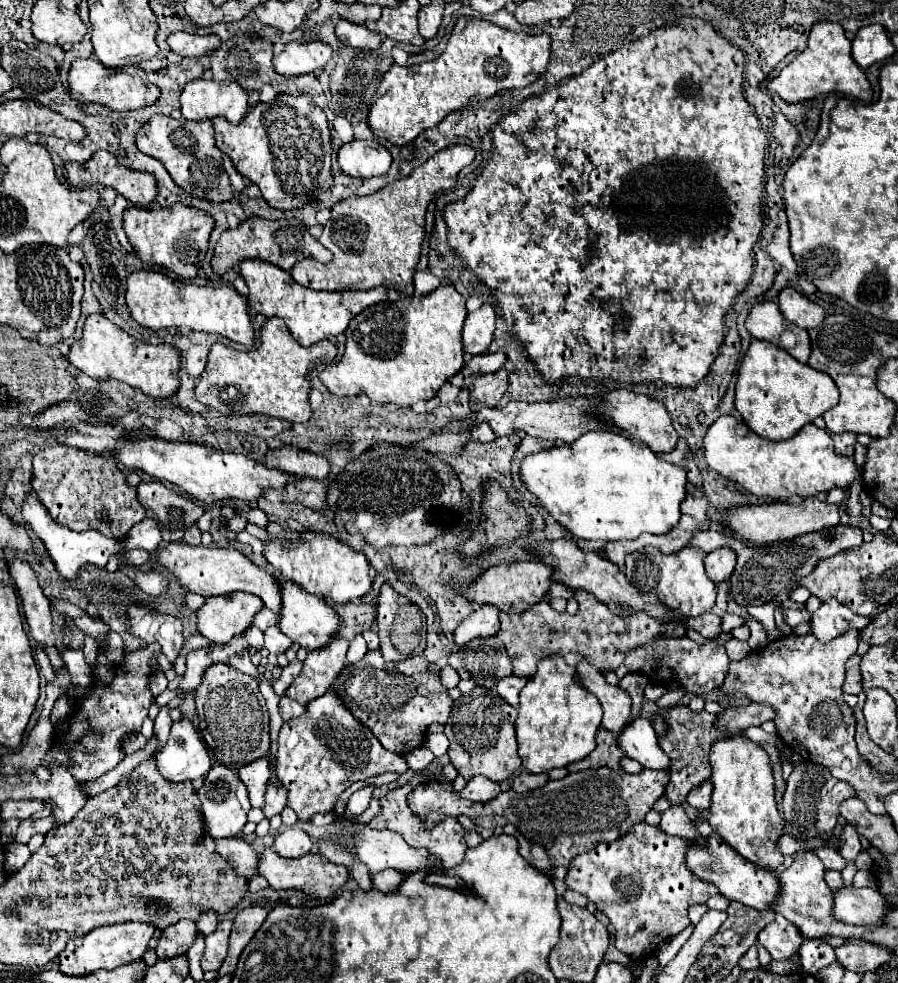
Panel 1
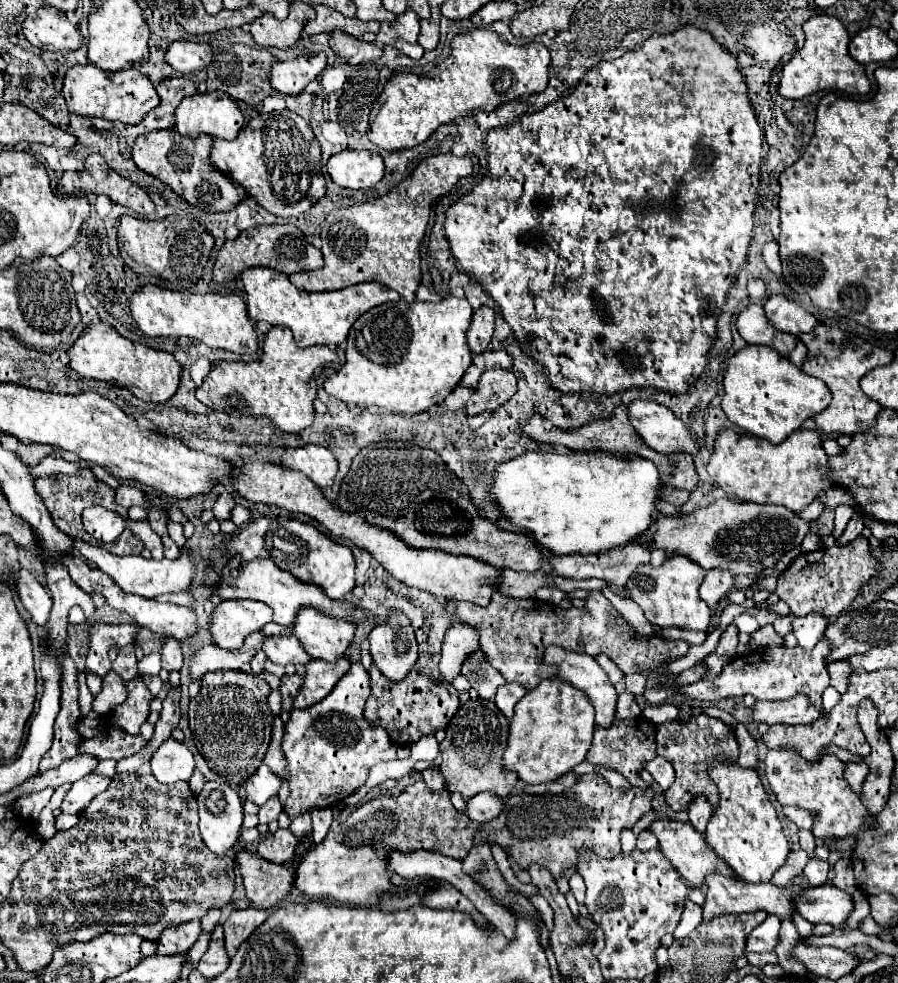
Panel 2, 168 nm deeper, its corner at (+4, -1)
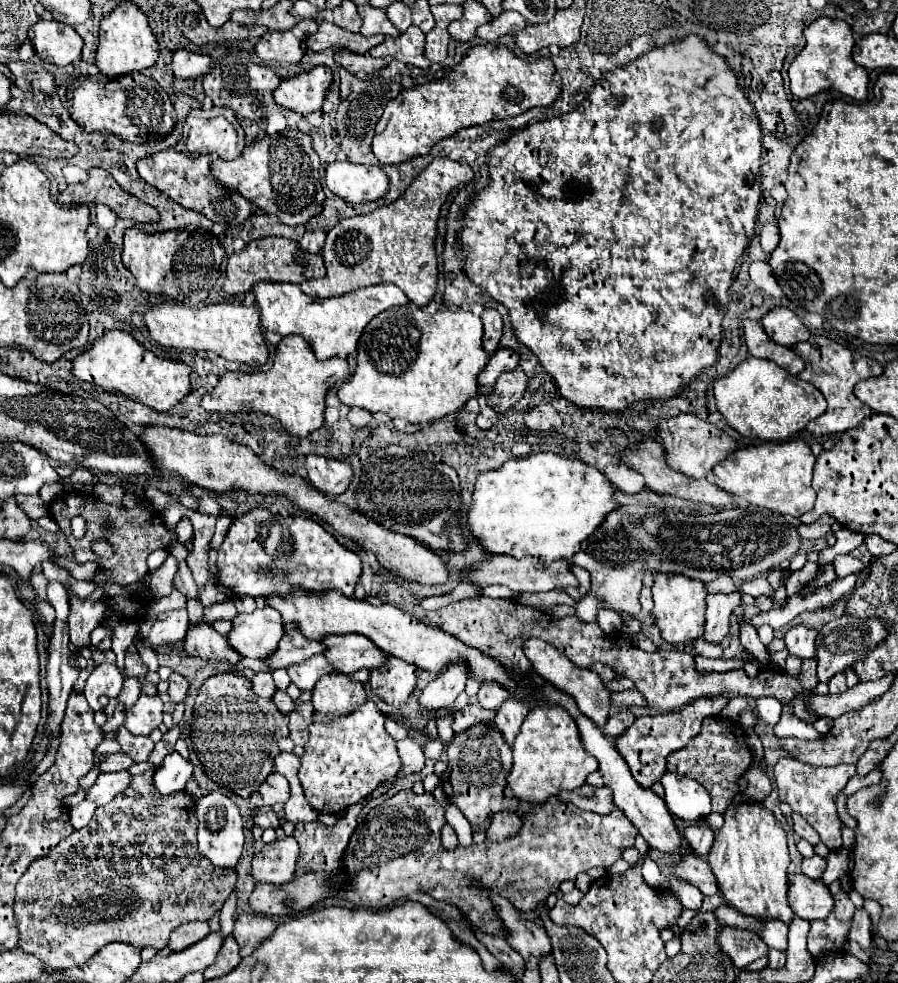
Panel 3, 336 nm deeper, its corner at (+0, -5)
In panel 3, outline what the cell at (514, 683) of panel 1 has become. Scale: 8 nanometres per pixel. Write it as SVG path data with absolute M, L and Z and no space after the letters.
M508 697L508 699L500 705L500 709L496 711L494 723L496 723L498 731L502 733L502 737L506 739L508 745L514 743L514 739L516 739L516 735L518 735L518 731L520 731L520 725L522 725L524 717L528 715L528 711L530 711L530 709L528 709L526 703L518 701L518 699L512 699L512 697Z

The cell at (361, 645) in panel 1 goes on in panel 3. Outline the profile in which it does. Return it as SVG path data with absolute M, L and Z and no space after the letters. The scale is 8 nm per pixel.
M366 699L366 703L360 705L358 711L354 711L352 715L334 719L330 723L312 723L310 725L310 739L304 747L306 749L304 755L300 757L302 767L298 771L298 777L304 787L306 801L318 813L340 813L340 811L348 809L350 805L368 797L380 783L388 781L390 777L394 777L400 771L402 761L396 751L396 741L386 733L384 721L386 721L386 717L376 707L376 703L372 699Z

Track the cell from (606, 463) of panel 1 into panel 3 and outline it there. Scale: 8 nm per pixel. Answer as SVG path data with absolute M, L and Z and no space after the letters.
M534 453L478 475L466 525L490 555L510 555L514 559L530 555L550 565L558 559L570 559L580 549L580 543L596 531L606 513L618 507L614 495L612 483L580 459Z

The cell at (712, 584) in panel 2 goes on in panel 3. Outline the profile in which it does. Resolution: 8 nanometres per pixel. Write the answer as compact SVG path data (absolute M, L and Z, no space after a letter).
M710 593L706 597L706 629L704 629L704 639L708 643L720 643L730 627L730 615L732 611L740 605L740 595L738 593Z

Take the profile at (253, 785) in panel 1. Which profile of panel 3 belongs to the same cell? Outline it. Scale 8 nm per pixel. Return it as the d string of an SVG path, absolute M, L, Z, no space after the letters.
M272 773L272 775L262 783L262 787L260 787L258 793L260 793L262 799L264 799L264 807L270 809L270 807L274 807L274 805L278 805L278 803L284 805L284 803L288 801L288 797L290 797L290 785L288 785L288 781L286 781L284 775Z

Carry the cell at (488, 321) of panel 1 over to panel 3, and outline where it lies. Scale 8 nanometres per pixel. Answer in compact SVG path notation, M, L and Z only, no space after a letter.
M484 309L482 313L484 323L484 351L494 353L498 349L500 337L502 337L502 317L496 309Z

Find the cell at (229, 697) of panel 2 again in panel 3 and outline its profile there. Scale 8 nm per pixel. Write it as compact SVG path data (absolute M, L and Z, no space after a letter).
M218 673L204 681L194 705L192 747L206 771L206 775L248 799L274 771L274 757L280 753L278 739L288 737L286 715L282 715L272 699L260 699L252 693L250 681L244 675Z

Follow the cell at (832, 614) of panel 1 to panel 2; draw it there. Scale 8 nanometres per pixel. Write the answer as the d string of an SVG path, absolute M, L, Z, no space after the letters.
M810 613L806 617L794 617L792 621L792 631L798 639L798 645L804 649L814 649L814 645L824 637L826 627L828 619L818 613Z

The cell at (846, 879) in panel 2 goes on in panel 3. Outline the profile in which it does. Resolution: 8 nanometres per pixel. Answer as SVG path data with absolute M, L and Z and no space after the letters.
M846 891L834 897L834 909L824 919L824 923L810 923L808 951L814 959L826 953L844 953L844 943L850 933L850 923L856 907L848 899Z

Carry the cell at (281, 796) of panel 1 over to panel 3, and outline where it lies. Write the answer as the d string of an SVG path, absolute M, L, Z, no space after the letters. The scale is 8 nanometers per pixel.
M270 809L270 811L262 811L262 813L258 813L256 817L254 817L254 823L258 825L258 827L262 827L262 829L276 829L280 823L278 823L278 817L276 817L276 813Z

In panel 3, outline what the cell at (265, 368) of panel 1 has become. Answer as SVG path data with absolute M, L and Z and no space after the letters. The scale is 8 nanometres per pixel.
M300 335L284 337L278 343L276 359L272 369L262 373L242 373L228 371L220 377L212 393L204 397L210 401L210 411L216 413L236 413L236 411L260 411L276 417L286 431L296 437L308 437L312 431L320 429L324 423L324 399L332 383L348 379L348 361L342 357L332 357L328 361L318 361L312 347Z

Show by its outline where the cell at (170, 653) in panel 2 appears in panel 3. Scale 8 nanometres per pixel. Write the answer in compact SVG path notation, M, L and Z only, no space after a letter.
M172 673L170 679L168 679L168 683L170 683L168 695L170 695L172 703L182 703L186 699L186 695L188 695L190 683L182 675L178 675L178 673Z

